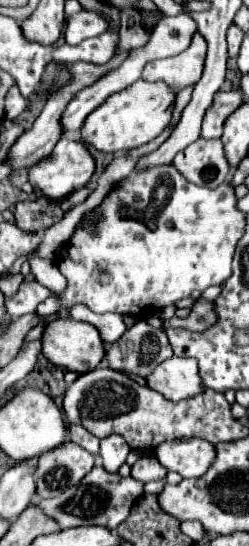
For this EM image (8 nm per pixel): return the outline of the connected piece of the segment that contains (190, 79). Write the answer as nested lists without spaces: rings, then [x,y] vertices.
[[[194,33],[192,43],[184,53],[150,61],[144,67],[142,79],[152,83],[164,81],[172,91],[180,91],[188,85],[196,85],[204,69],[204,53],[206,53],[204,37],[200,37],[200,33]]]

